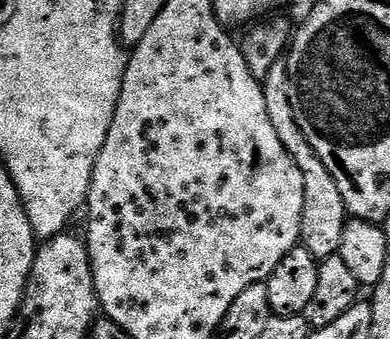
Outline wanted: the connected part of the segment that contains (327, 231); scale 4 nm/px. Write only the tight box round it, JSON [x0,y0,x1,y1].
[263,62,347,261]

